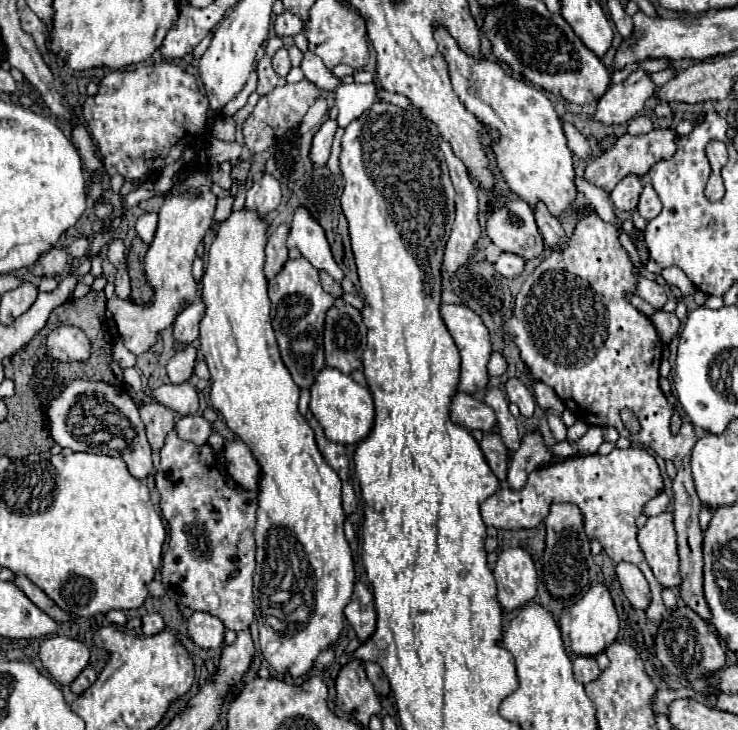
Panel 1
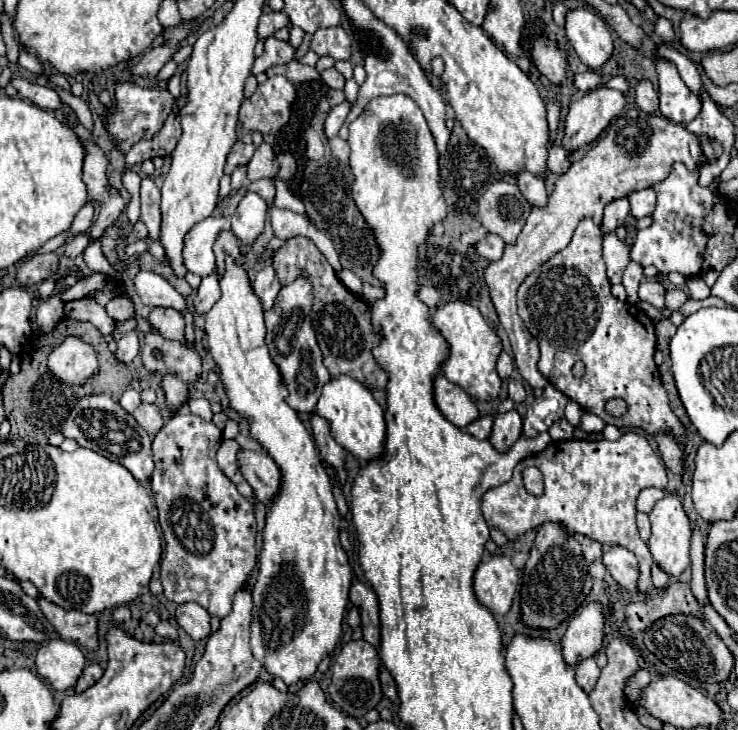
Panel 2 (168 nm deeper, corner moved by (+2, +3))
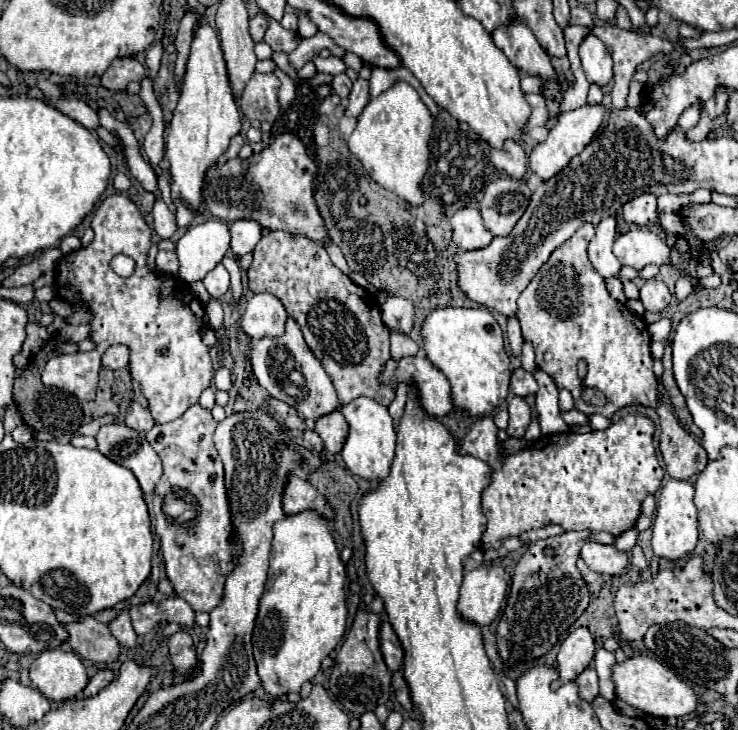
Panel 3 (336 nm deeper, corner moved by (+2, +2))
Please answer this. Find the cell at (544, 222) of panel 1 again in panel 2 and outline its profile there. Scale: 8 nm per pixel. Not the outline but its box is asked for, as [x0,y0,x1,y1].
[518,171,548,207]

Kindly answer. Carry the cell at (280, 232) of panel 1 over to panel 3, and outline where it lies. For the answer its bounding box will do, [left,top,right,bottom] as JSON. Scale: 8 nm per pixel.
[240,294,288,340]

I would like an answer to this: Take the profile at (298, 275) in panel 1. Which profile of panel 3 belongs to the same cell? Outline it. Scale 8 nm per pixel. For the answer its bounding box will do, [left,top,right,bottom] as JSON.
[252,318,340,420]

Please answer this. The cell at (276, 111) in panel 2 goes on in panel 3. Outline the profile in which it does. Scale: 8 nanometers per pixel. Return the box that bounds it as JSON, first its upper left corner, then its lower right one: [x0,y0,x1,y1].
[238,72,280,122]

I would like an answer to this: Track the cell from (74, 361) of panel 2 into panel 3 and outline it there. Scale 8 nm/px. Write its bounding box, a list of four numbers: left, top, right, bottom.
[42,192,214,424]

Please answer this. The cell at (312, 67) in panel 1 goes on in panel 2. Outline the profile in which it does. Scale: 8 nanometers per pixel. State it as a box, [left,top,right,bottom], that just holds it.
[320,67,346,89]

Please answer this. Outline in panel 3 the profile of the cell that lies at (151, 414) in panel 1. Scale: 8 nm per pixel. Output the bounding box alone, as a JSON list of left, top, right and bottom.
[124,402,154,432]

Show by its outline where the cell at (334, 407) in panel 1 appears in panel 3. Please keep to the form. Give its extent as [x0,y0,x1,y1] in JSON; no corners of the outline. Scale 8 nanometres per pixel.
[340,396,396,482]

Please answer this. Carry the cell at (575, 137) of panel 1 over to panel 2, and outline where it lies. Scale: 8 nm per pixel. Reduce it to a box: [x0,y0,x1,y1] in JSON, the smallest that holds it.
[546,103,560,133]

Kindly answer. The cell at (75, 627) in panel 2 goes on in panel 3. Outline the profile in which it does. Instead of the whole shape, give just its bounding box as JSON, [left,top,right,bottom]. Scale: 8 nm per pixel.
[64,616,120,664]

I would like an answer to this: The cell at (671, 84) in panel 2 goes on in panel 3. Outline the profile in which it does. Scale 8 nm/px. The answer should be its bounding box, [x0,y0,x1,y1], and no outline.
[678,106,700,130]

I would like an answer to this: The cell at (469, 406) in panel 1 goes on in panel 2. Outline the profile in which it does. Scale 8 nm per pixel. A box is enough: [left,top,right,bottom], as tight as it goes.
[434,375,478,427]

